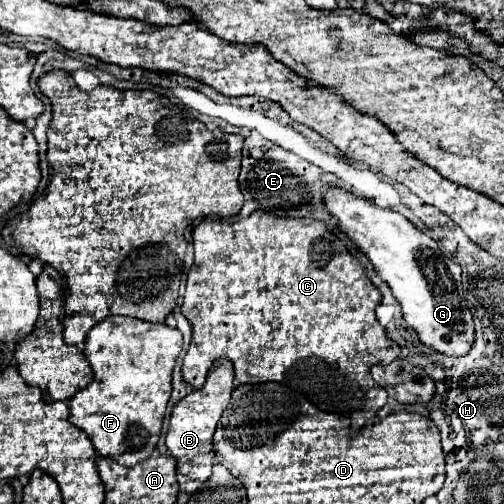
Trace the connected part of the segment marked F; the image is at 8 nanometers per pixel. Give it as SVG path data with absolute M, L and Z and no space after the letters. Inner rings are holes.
M105 318L87 334L83 354L93 368L93 382L69 400L69 420L87 432L99 456L111 458L121 466L135 466L153 454L171 396L171 372L181 346L183 338L177 328L155 326L137 318Z

